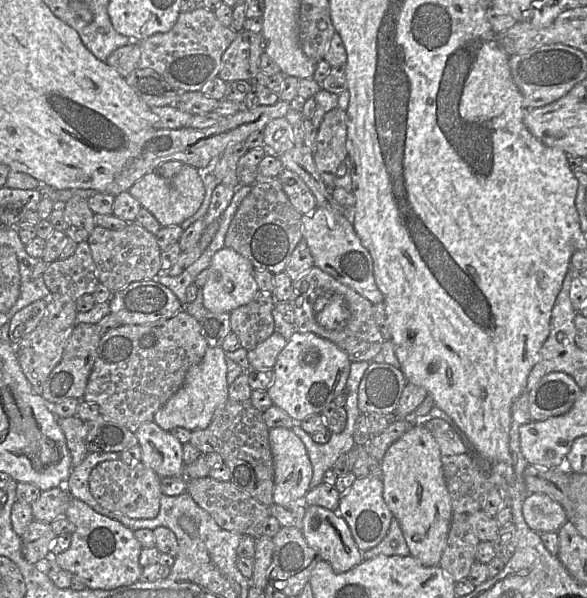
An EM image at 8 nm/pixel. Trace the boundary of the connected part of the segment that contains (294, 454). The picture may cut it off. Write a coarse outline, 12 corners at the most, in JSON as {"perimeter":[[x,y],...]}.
{"perimeter":[[269,429],[274,503],[303,502],[313,475],[305,445]]}

